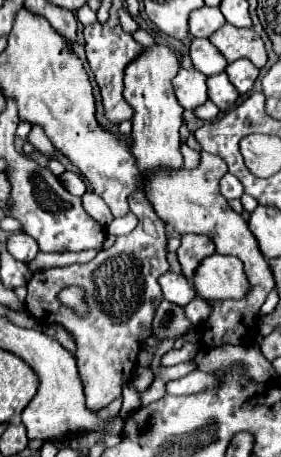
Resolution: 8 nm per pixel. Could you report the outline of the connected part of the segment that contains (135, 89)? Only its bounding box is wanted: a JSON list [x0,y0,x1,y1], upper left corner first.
[125,44,183,172]

